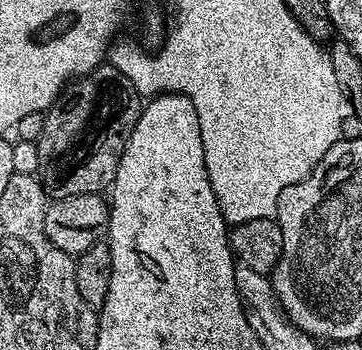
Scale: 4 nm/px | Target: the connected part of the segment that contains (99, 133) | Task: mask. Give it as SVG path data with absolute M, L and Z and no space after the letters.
M102 63L90 73L69 82L45 110L43 131L36 142L39 180L54 198L88 193L104 194L112 186L123 147L141 117L143 99L127 75Z

